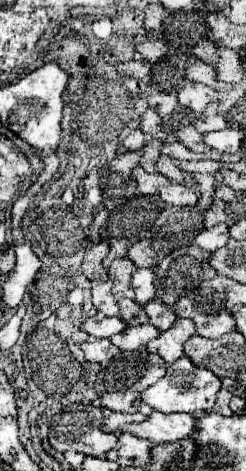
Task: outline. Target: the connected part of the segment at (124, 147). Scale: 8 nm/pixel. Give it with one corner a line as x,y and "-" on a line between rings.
136,129
136,131
132,131
126,139
121,141
117,147
117,153
118,155
130,151
141,151
142,153
142,147
146,145
146,141
148,141
148,137
140,129

